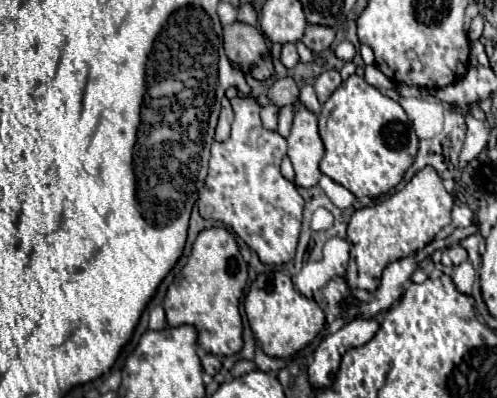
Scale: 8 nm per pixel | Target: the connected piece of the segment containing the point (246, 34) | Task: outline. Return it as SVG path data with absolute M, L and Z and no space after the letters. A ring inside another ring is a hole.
M233 22L223 28L225 54L245 76L267 80L267 46L265 36L255 26Z

